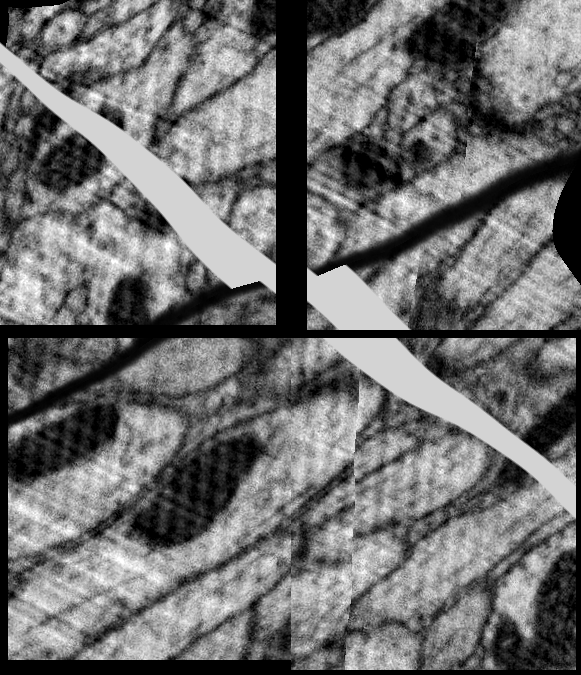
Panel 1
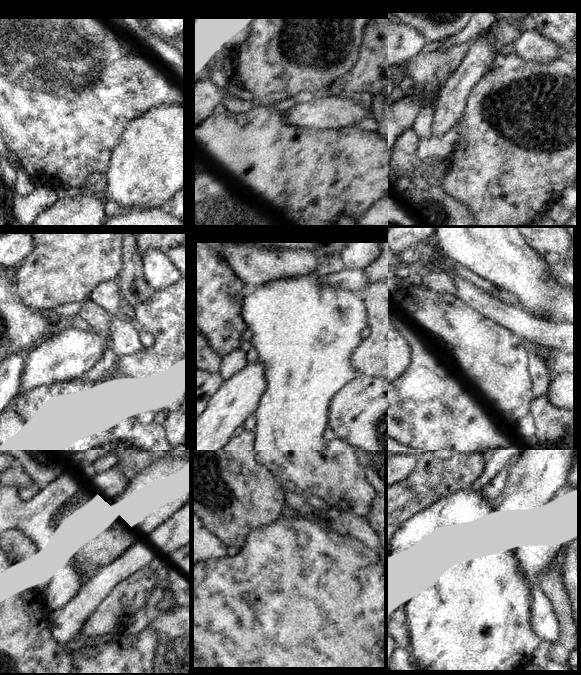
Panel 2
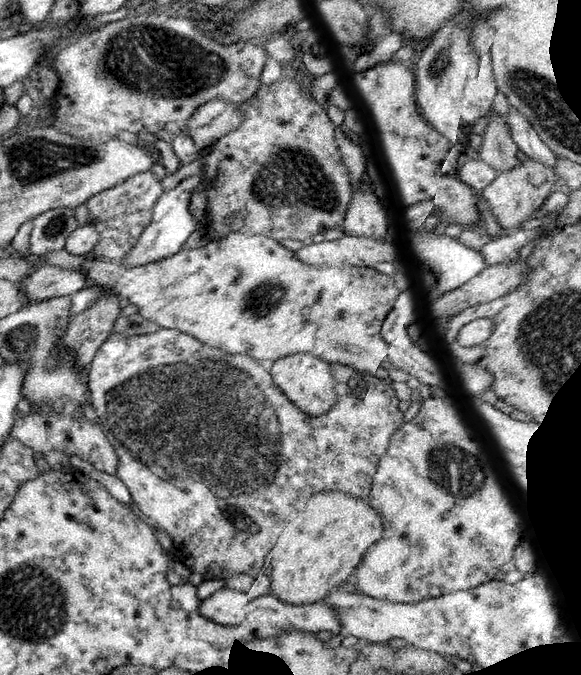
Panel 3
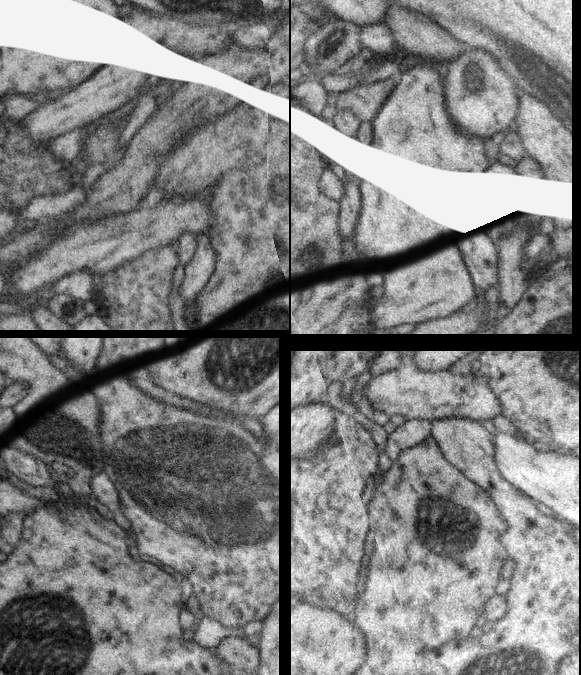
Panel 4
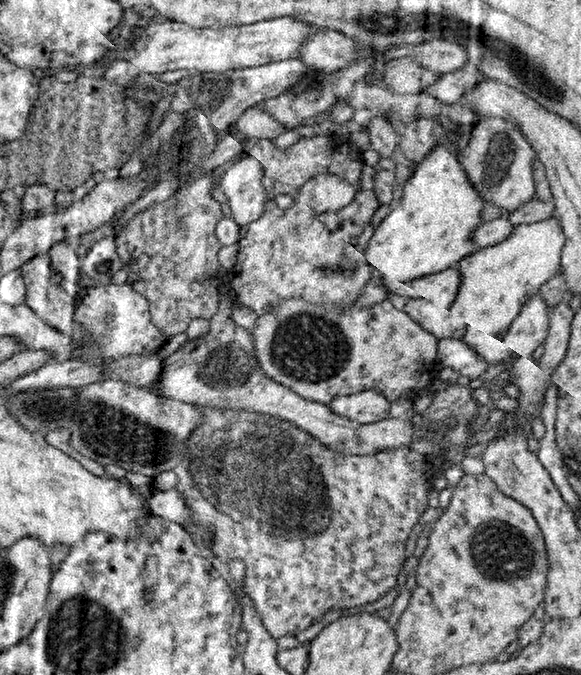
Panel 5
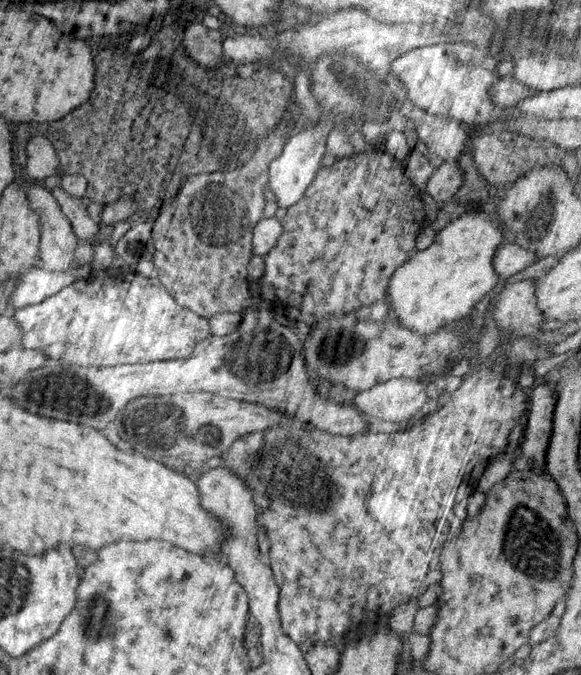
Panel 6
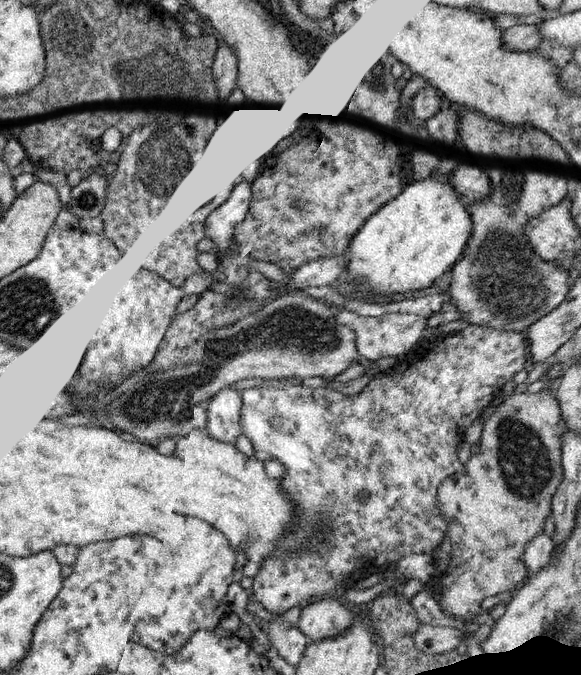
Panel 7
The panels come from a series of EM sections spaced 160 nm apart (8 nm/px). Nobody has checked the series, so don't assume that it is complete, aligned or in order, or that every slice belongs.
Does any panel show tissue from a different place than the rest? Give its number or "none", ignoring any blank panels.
1

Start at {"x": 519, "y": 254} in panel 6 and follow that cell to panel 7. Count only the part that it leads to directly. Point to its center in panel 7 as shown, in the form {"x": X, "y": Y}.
{"x": 469, "y": 183}

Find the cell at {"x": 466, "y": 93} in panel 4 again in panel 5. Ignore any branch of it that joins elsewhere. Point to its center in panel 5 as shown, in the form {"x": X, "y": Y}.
{"x": 499, "y": 161}

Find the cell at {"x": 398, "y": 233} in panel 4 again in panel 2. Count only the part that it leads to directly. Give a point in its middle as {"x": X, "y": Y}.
{"x": 468, "y": 609}

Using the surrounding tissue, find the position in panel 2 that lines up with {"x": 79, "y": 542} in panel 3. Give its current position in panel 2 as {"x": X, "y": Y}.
{"x": 325, "y": 578}

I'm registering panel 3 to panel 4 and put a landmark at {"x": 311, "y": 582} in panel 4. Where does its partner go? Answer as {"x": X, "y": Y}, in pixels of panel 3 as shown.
{"x": 326, "y": 492}

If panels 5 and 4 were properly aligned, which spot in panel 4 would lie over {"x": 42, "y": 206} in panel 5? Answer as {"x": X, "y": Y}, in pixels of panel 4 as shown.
{"x": 2, "y": 239}

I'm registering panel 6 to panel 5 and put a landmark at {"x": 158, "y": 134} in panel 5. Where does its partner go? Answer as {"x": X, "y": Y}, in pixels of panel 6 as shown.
{"x": 196, "y": 124}

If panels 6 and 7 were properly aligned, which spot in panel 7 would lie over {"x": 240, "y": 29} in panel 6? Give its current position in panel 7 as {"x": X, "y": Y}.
{"x": 165, "y": 7}

